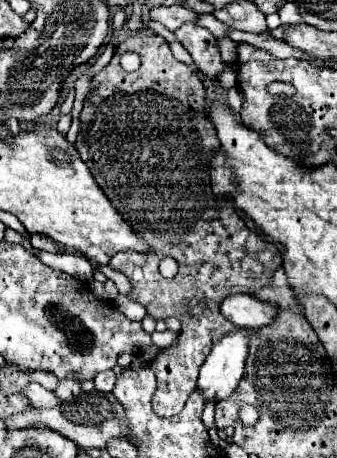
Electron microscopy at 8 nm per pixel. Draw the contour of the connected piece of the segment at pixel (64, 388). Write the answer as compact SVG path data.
M61 380L59 382L59 388L55 390L55 394L61 400L71 400L73 394L81 394L81 384L79 382L73 382L73 380Z

